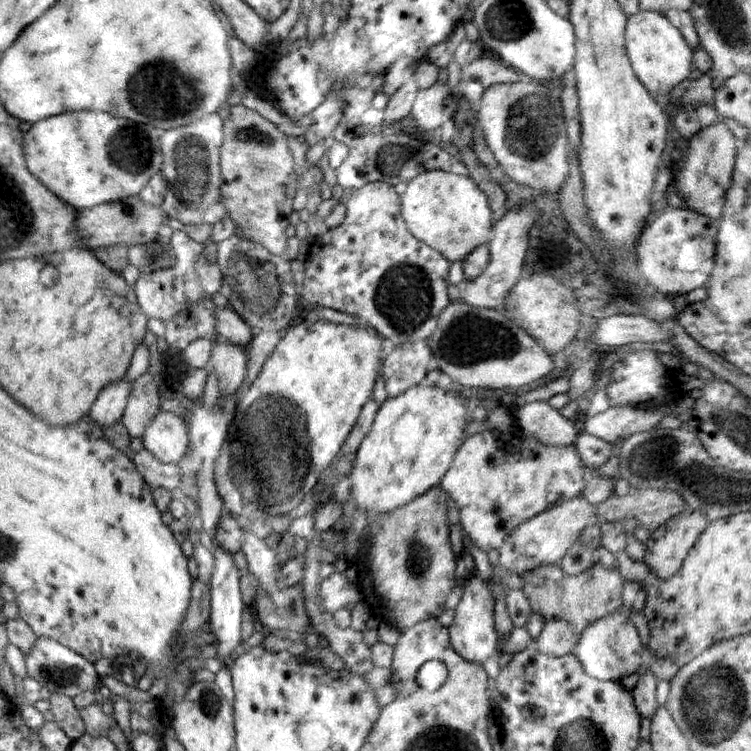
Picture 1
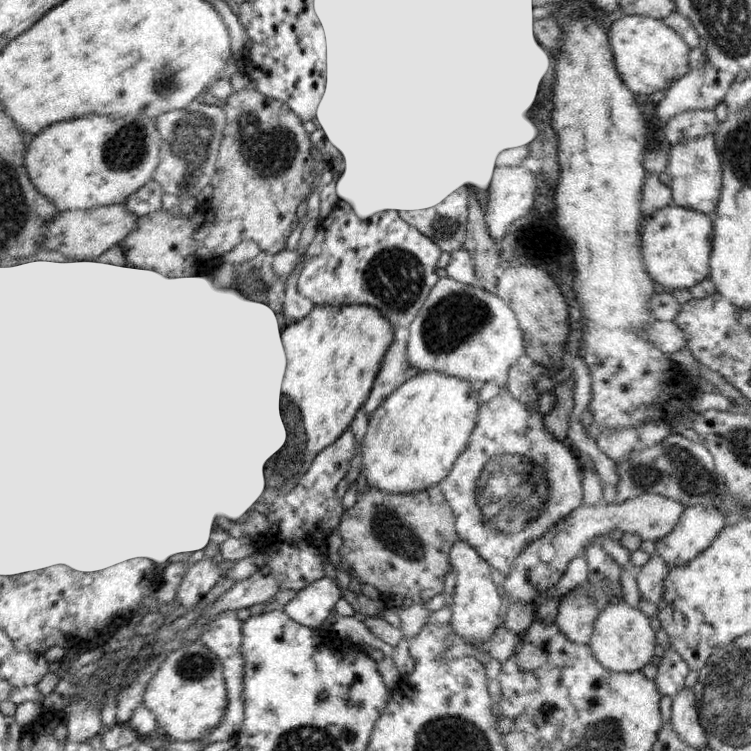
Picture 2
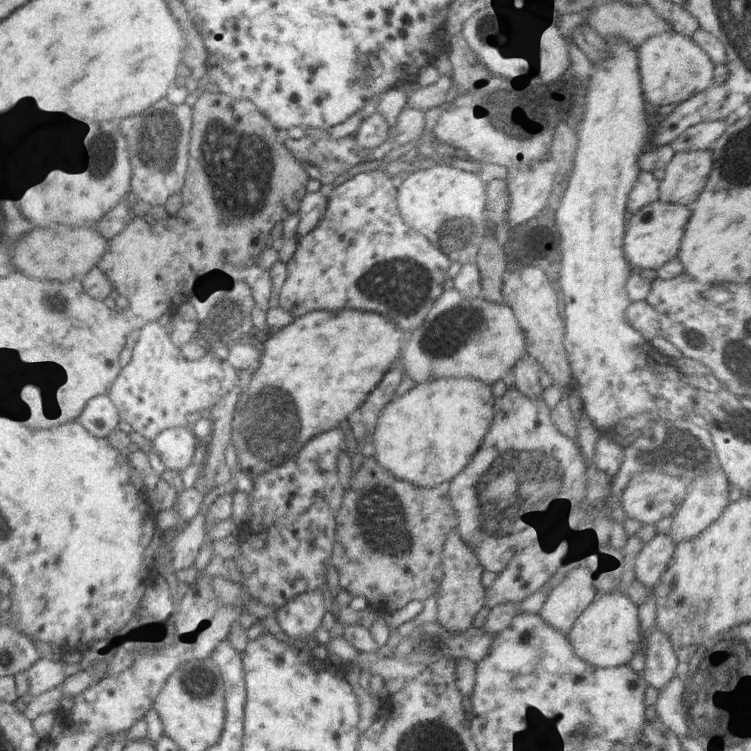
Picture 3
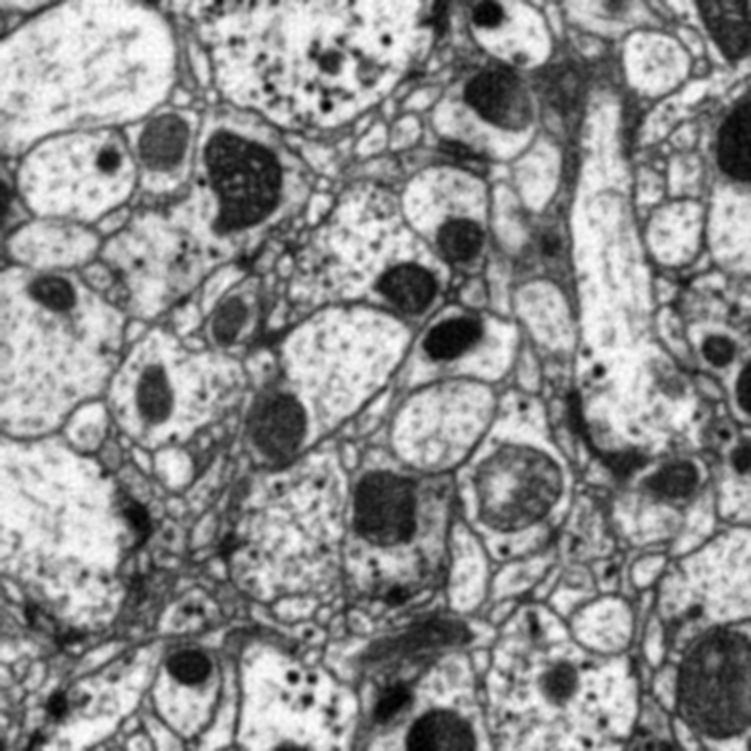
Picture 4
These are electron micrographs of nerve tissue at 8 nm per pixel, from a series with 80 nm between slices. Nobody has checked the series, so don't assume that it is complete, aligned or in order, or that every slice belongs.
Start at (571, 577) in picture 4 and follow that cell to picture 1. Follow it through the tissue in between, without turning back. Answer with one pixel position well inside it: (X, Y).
(559, 638)

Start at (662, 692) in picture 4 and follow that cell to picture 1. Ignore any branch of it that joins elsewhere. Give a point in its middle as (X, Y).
(668, 742)

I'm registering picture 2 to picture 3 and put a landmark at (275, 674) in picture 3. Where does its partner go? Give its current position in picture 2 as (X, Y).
(278, 651)

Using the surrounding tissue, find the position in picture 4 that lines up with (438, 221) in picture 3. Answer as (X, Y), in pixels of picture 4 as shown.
(442, 226)

